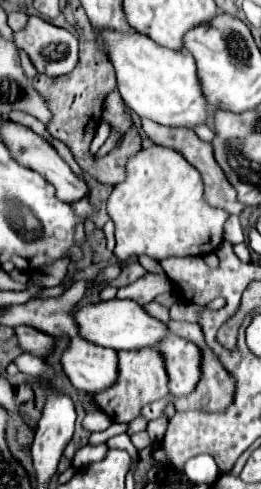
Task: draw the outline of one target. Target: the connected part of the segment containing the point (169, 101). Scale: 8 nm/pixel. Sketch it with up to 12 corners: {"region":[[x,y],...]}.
{"region":[[100,32],[132,112],[208,122],[196,62],[138,32]]}

